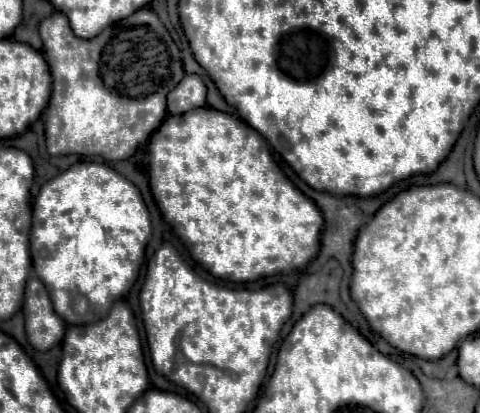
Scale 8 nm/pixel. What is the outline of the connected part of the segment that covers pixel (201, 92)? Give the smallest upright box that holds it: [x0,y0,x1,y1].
[167,75,207,115]

